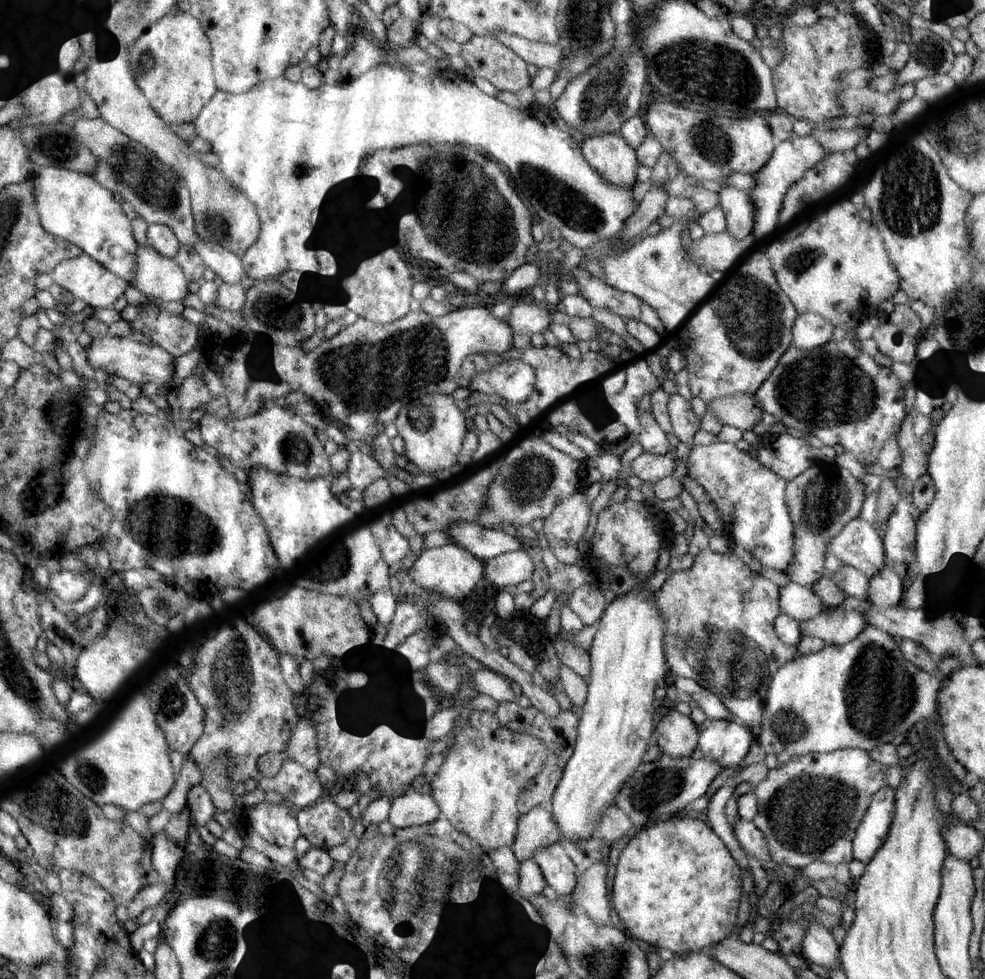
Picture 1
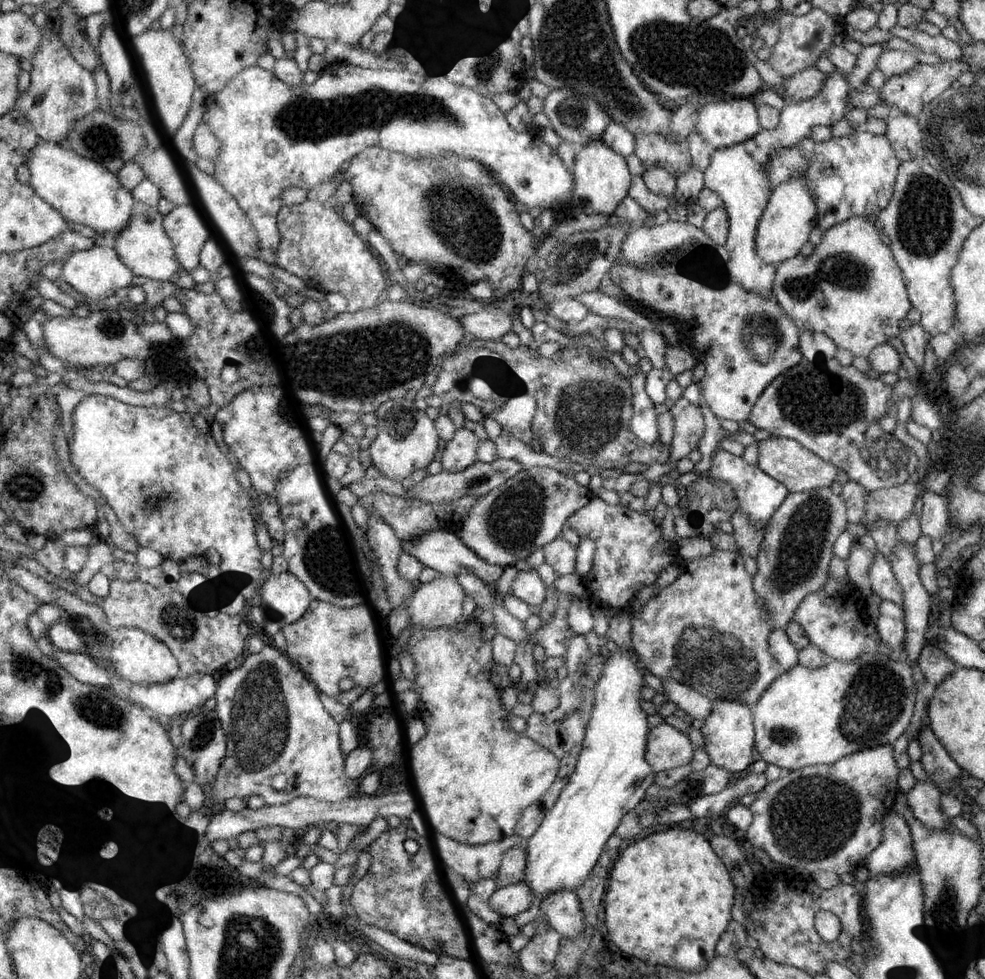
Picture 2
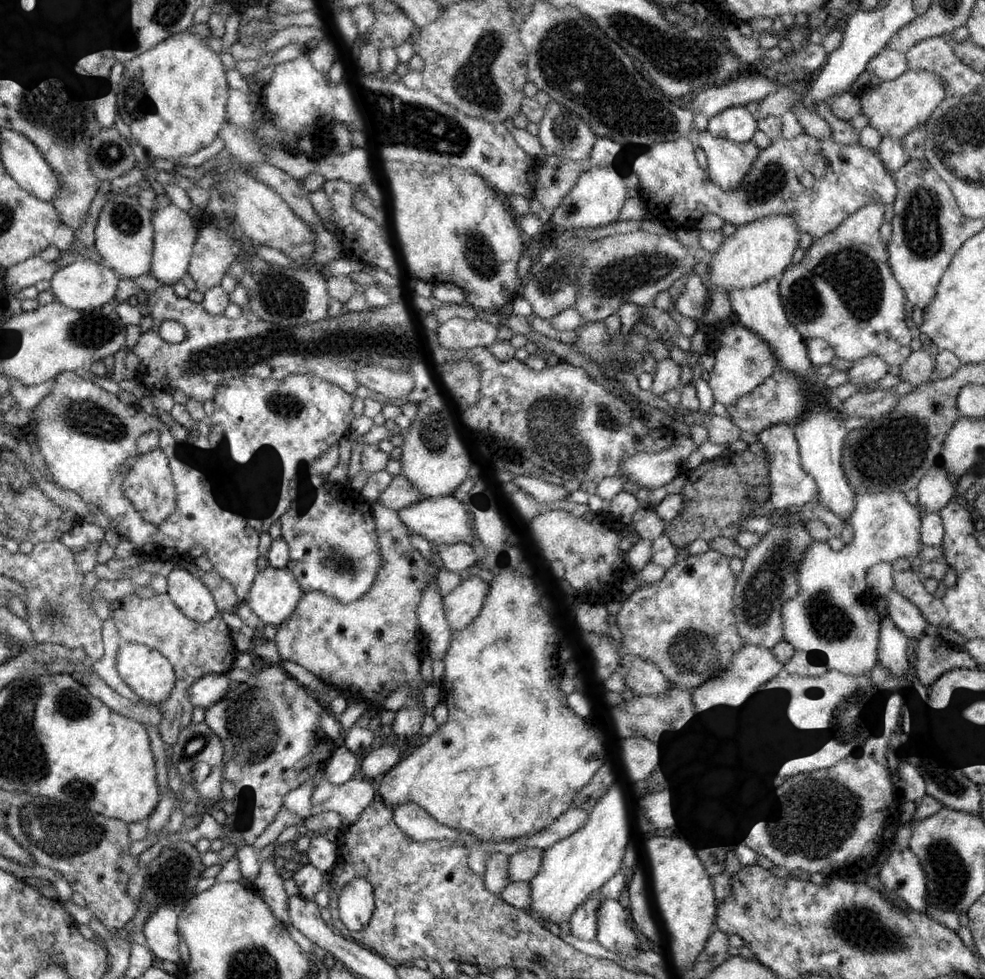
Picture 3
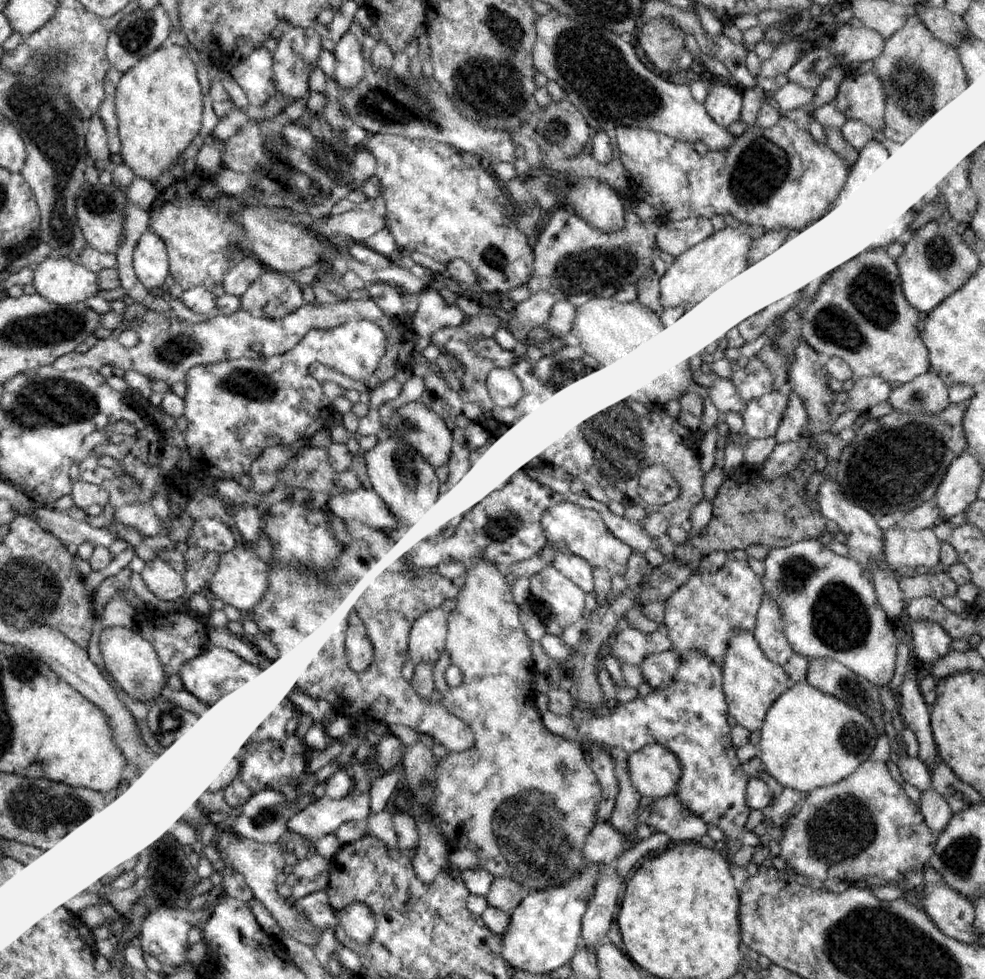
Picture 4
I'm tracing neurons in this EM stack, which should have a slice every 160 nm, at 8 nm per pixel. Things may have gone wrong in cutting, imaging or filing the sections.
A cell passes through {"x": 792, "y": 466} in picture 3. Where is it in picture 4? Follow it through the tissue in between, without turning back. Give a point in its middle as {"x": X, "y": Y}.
{"x": 791, "y": 428}

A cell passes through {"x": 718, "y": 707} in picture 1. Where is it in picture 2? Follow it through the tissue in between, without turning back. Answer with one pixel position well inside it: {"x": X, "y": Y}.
{"x": 684, "y": 700}

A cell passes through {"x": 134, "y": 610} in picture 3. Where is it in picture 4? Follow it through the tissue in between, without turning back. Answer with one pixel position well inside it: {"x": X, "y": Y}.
{"x": 177, "y": 637}

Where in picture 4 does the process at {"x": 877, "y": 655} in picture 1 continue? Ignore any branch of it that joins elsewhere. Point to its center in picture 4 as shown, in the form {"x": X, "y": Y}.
{"x": 808, "y": 740}

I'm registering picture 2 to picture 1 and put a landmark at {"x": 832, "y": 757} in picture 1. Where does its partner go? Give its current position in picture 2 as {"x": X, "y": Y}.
{"x": 832, "y": 763}

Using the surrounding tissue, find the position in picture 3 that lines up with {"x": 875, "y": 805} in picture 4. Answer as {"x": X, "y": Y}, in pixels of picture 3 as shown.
{"x": 856, "y": 793}

